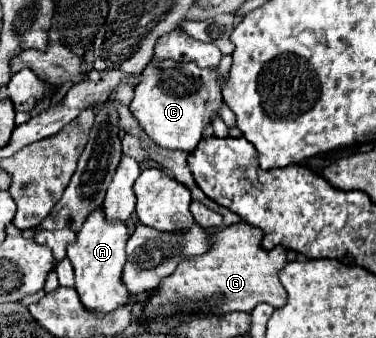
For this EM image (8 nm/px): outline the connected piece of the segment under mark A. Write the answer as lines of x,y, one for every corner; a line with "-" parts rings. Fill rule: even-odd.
102,207
94,209
86,221
82,223
82,229
76,235
76,241
68,245
68,259
72,261
74,273
76,273
76,291
80,295
80,301
86,309
96,311
98,315
110,313
112,309
128,303
128,293
122,285
122,267
126,263
126,247
128,241
128,229
124,221
108,221

